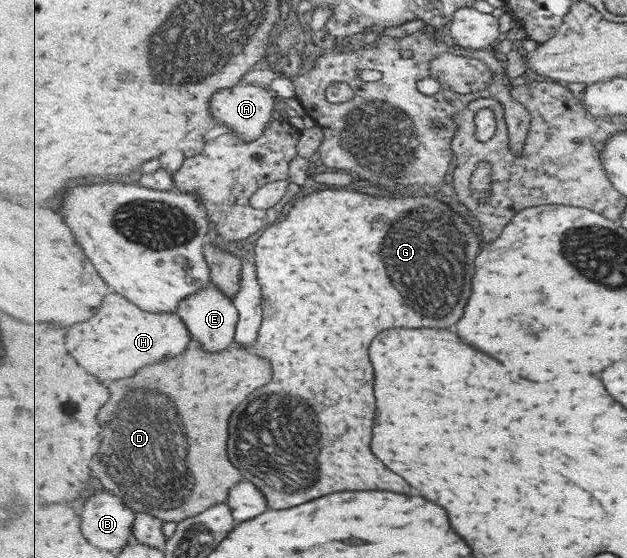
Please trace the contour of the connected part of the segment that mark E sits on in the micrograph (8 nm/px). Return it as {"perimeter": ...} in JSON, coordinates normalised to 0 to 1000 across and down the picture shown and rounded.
{"perimeter":[[[337,507],[332,518],[293,536],[284,563],[297,577],[300,591],[306,595],[306,611],[316,613],[325,629],[354,631],[373,613],[381,557],[375,552],[375,541],[360,532],[343,509]]]}

